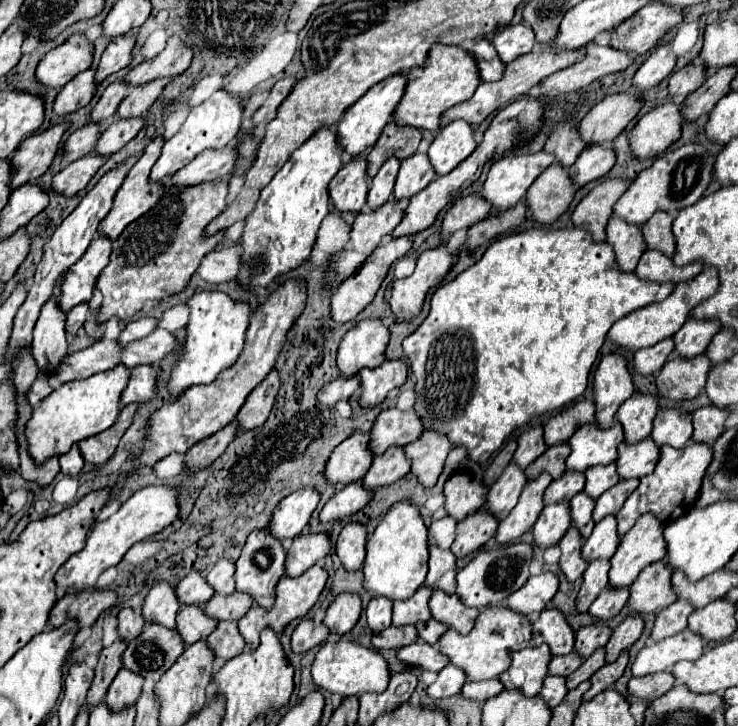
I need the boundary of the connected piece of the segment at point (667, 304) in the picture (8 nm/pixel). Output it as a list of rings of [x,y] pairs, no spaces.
[[[707,266],[701,274],[697,274],[695,278],[687,280],[687,282],[681,282],[675,286],[675,290],[661,302],[653,302],[649,306],[643,306],[627,316],[623,316],[621,320],[617,320],[607,338],[611,342],[615,342],[617,346],[625,348],[625,350],[641,350],[641,348],[647,348],[647,346],[653,346],[669,336],[673,336],[683,324],[685,320],[689,318],[691,310],[701,302],[701,300],[707,300],[709,296],[713,296],[719,288],[719,276],[717,276],[717,268],[715,266]]]

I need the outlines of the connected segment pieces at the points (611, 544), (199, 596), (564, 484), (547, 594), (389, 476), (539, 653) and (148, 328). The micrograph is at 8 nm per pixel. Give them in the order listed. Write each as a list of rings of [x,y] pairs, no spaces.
[[[605,516],[593,528],[593,534],[583,544],[583,556],[587,560],[593,558],[611,558],[619,546],[621,538],[617,534],[615,516]]]
[[[191,572],[177,584],[177,596],[181,604],[205,604],[215,590],[201,572]]]
[[[565,472],[561,478],[553,480],[545,490],[545,504],[569,500],[569,496],[575,496],[585,486],[585,474],[583,472]]]
[[[553,572],[531,576],[521,590],[509,596],[507,606],[515,608],[517,612],[523,612],[525,616],[529,616],[529,620],[535,620],[535,616],[539,616],[539,612],[545,610],[545,606],[553,600],[557,588],[559,578]]]
[[[391,446],[385,454],[375,456],[371,468],[367,470],[363,482],[367,490],[377,490],[381,486],[393,484],[411,470],[411,460],[405,456],[403,446]]]
[[[529,646],[513,652],[511,658],[513,662],[509,670],[499,676],[505,688],[519,688],[525,696],[535,696],[537,692],[541,692],[543,680],[547,676],[547,664],[551,662],[549,646]]]
[[[139,318],[139,320],[125,326],[125,330],[119,336],[119,344],[129,344],[129,342],[135,342],[143,336],[149,336],[149,332],[153,332],[155,328],[157,328],[155,318]]]

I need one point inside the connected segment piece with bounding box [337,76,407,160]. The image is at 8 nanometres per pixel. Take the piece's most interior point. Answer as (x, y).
(363, 122)

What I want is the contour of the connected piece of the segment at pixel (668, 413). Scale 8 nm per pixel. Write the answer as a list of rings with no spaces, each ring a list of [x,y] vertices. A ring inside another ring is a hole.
[[[681,408],[661,410],[657,414],[651,432],[651,438],[657,442],[657,446],[671,444],[673,448],[683,448],[691,436],[693,436],[691,416],[685,414]]]

